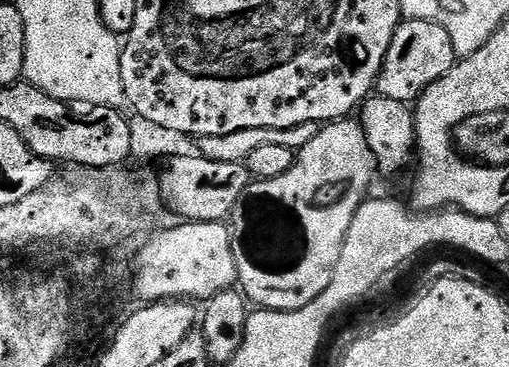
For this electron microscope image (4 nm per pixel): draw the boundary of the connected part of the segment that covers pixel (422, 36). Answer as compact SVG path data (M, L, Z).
M404 19L394 33L394 41L390 41L390 49L386 49L386 61L382 61L380 75L376 78L375 94L381 99L415 104L420 94L430 89L434 81L446 77L457 61L454 41L450 41L450 33L446 33L442 25L434 21Z

